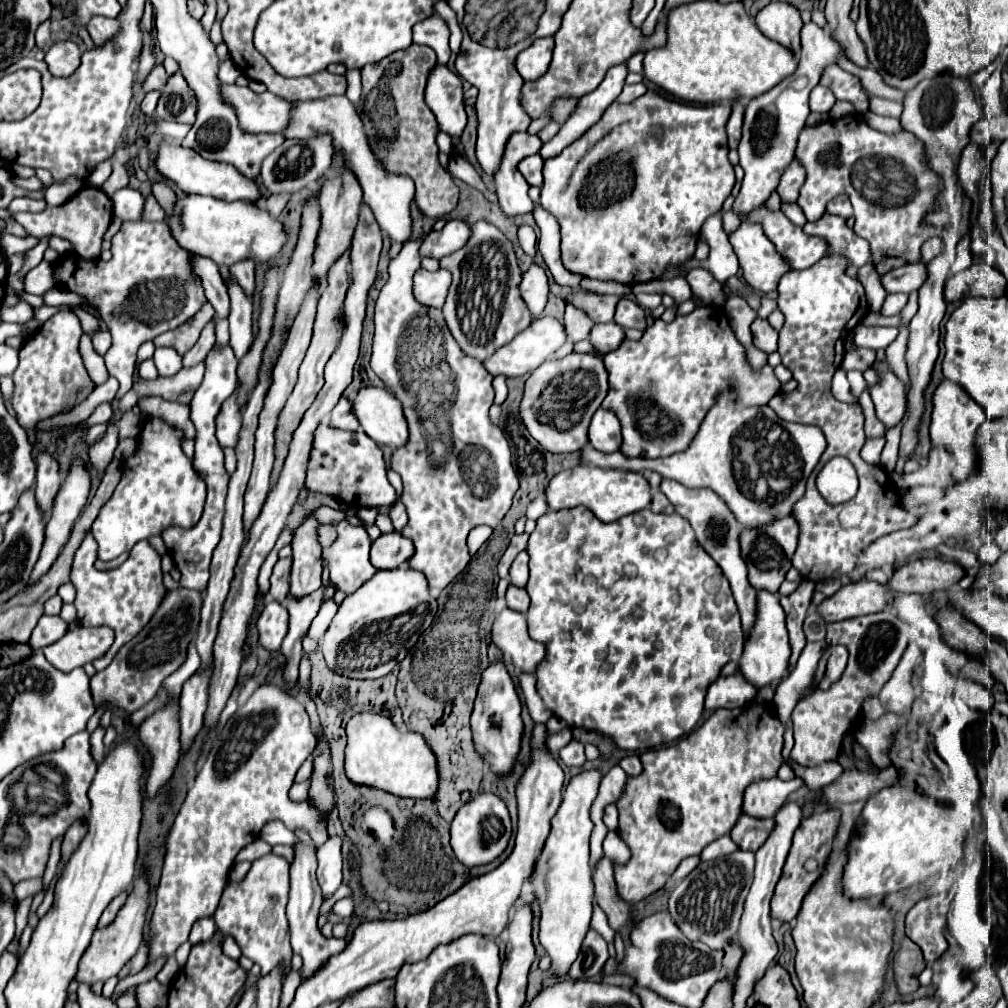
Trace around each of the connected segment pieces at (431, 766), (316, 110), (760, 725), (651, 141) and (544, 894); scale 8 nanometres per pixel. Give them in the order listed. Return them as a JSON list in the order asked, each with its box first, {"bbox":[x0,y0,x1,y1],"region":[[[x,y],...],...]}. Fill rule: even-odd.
[{"bbox":[344,712,436,798],"region":[[[376,712],[354,714],[346,724],[344,770],[352,784],[370,786],[402,798],[432,798],[436,792],[436,756],[416,732],[400,732],[388,716]]]},{"bbox":[282,96,414,245],"region":[[[328,96],[328,98],[292,102],[290,124],[282,132],[284,138],[304,138],[304,136],[308,138],[318,132],[330,132],[334,136],[334,150],[340,150],[344,154],[346,162],[358,176],[358,182],[364,190],[364,202],[372,206],[380,228],[388,232],[388,236],[392,236],[395,242],[404,245],[410,239],[410,224],[412,224],[410,204],[414,198],[414,182],[404,176],[388,174],[384,166],[376,162],[376,156],[368,146],[368,138],[364,138],[364,130],[360,128],[360,116],[356,114],[354,104],[346,96]]]},{"bbox":[614,700,784,904],"region":[[[754,700],[732,710],[718,708],[708,720],[704,720],[702,726],[680,738],[678,744],[646,750],[638,756],[644,770],[638,776],[628,776],[624,792],[616,802],[620,812],[618,836],[632,850],[632,858],[624,866],[614,866],[614,874],[618,892],[624,900],[628,900],[628,904],[640,902],[648,894],[660,890],[684,858],[700,854],[710,842],[718,840],[734,828],[742,814],[744,790],[748,784],[776,776],[780,766],[782,734],[784,724],[776,714],[774,704],[758,704]]]},{"bbox":[540,92,736,286],"region":[[[646,92],[644,96],[640,96],[636,100],[636,118],[632,118],[632,122],[624,122],[624,126],[616,126],[616,130],[612,130],[612,134],[608,134],[608,138],[600,138],[600,142],[596,142],[596,146],[592,146],[592,150],[588,150],[588,154],[584,154],[584,162],[580,162],[580,166],[576,166],[576,170],[572,170],[572,178],[568,178],[568,186],[564,186],[564,190],[560,190],[560,186],[556,186],[556,182],[544,182],[542,194],[540,194],[540,204],[544,210],[548,210],[556,216],[556,220],[562,228],[560,232],[562,232],[564,266],[570,272],[576,272],[580,276],[588,276],[588,278],[596,278],[596,280],[616,280],[616,282],[632,286],[638,282],[656,280],[668,266],[678,266],[680,262],[690,260],[696,250],[698,234],[700,234],[704,220],[722,208],[724,200],[728,198],[728,194],[732,192],[734,182],[736,182],[734,168],[728,160],[728,142],[726,142],[726,130],[724,130],[730,112],[732,112],[732,102],[718,102],[718,104],[710,104],[710,106],[692,106],[692,104],[682,104],[676,100],[666,100],[656,92]]]},{"bbox":[532,770,602,974],"region":[[[588,770],[574,776],[564,792],[564,800],[552,818],[552,830],[544,844],[544,850],[536,862],[532,882],[536,886],[536,896],[540,902],[540,944],[550,954],[556,974],[568,974],[572,962],[576,960],[584,934],[590,928],[594,884],[590,870],[590,806],[598,794],[602,780],[600,770]]]}]

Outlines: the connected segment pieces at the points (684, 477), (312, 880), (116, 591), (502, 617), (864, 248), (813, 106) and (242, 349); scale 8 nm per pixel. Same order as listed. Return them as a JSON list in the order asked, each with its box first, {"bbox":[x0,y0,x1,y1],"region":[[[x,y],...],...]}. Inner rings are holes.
[{"bbox":[580,394,826,526],"region":[[[722,394],[716,400],[716,406],[706,414],[700,432],[692,440],[690,448],[668,458],[628,458],[622,452],[600,454],[590,444],[586,444],[580,452],[582,464],[594,464],[600,468],[618,468],[618,470],[632,470],[644,472],[652,470],[658,472],[662,478],[676,480],[688,488],[710,488],[714,490],[732,510],[736,520],[742,526],[762,526],[764,522],[772,522],[774,518],[788,516],[792,510],[792,502],[800,500],[806,488],[806,480],[814,466],[818,464],[822,452],[826,450],[824,434],[816,430],[816,426],[806,424],[792,424],[776,418],[772,410],[758,410],[758,408],[744,408],[736,406],[730,396]],[[766,446],[772,446],[772,454],[768,462],[772,464],[770,476],[780,478],[780,490],[770,490],[766,486],[762,490],[762,474],[756,464],[760,462],[758,452]]]},{"bbox":[286,832,346,982],"region":[[[296,832],[296,836],[300,838],[300,844],[294,846],[296,858],[290,866],[290,902],[286,906],[286,914],[288,914],[288,922],[290,922],[290,942],[292,942],[292,950],[294,954],[300,954],[304,964],[300,968],[300,976],[302,982],[306,982],[308,978],[312,978],[330,956],[340,954],[346,948],[344,940],[336,940],[336,938],[324,938],[318,930],[318,910],[320,910],[320,896],[322,890],[316,882],[316,848],[310,840],[310,836],[306,832]]]},{"bbox":[72,534,166,670],"region":[[[88,534],[84,538],[80,550],[76,550],[76,558],[72,564],[72,584],[76,586],[76,600],[74,606],[78,610],[78,620],[84,626],[108,626],[114,630],[114,644],[112,648],[98,658],[94,664],[96,670],[104,670],[114,654],[124,646],[128,640],[132,640],[144,626],[150,622],[152,614],[156,612],[156,606],[160,604],[160,598],[164,598],[166,588],[162,584],[162,570],[160,570],[160,556],[158,552],[144,540],[138,542],[130,558],[112,570],[96,570],[94,562],[98,560],[98,544]]]},{"bbox":[492,608,544,672],"region":[[[504,608],[492,620],[492,642],[522,672],[534,672],[536,662],[544,656],[544,646],[534,642],[526,632],[526,616]]]},{"bbox":[804,214,870,268],"region":[[[824,214],[818,222],[808,222],[804,226],[804,232],[808,236],[818,236],[818,238],[828,242],[828,250],[826,250],[824,256],[838,254],[838,256],[850,260],[850,264],[856,266],[856,268],[868,264],[868,258],[870,258],[868,242],[863,238],[858,238],[846,226],[844,218]]]},{"bbox":[810,86,836,112],"region":[[[816,86],[810,94],[810,110],[812,112],[828,112],[834,106],[836,98],[832,94],[832,90],[828,90],[826,86]]]},{"bbox":[220,266,252,358],"region":[[[220,266],[222,278],[228,282],[228,292],[232,300],[232,310],[228,316],[230,322],[230,346],[238,358],[242,358],[248,352],[248,346],[252,344],[252,300],[244,292],[244,288],[238,284],[238,280],[230,274],[228,266]]]}]

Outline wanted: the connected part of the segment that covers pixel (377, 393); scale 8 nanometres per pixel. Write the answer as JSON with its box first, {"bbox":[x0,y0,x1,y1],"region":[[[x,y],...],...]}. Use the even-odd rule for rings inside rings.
{"bbox":[352,386,408,446],"region":[[[366,386],[360,388],[356,398],[352,400],[352,412],[360,422],[360,428],[378,444],[386,444],[386,446],[402,446],[408,438],[408,424],[404,422],[404,412],[402,412],[402,404],[400,400],[384,388],[374,388],[374,386]]]}

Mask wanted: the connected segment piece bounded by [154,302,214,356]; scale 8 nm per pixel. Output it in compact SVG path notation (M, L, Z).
M206 302L206 306L190 320L186 322L184 326L176 328L176 330L170 330L170 332L164 332L162 336L154 338L154 344L156 346L170 346L174 348L180 356L184 356L194 344L196 340L200 338L200 332L202 328L214 318L214 310L210 306L210 302Z

